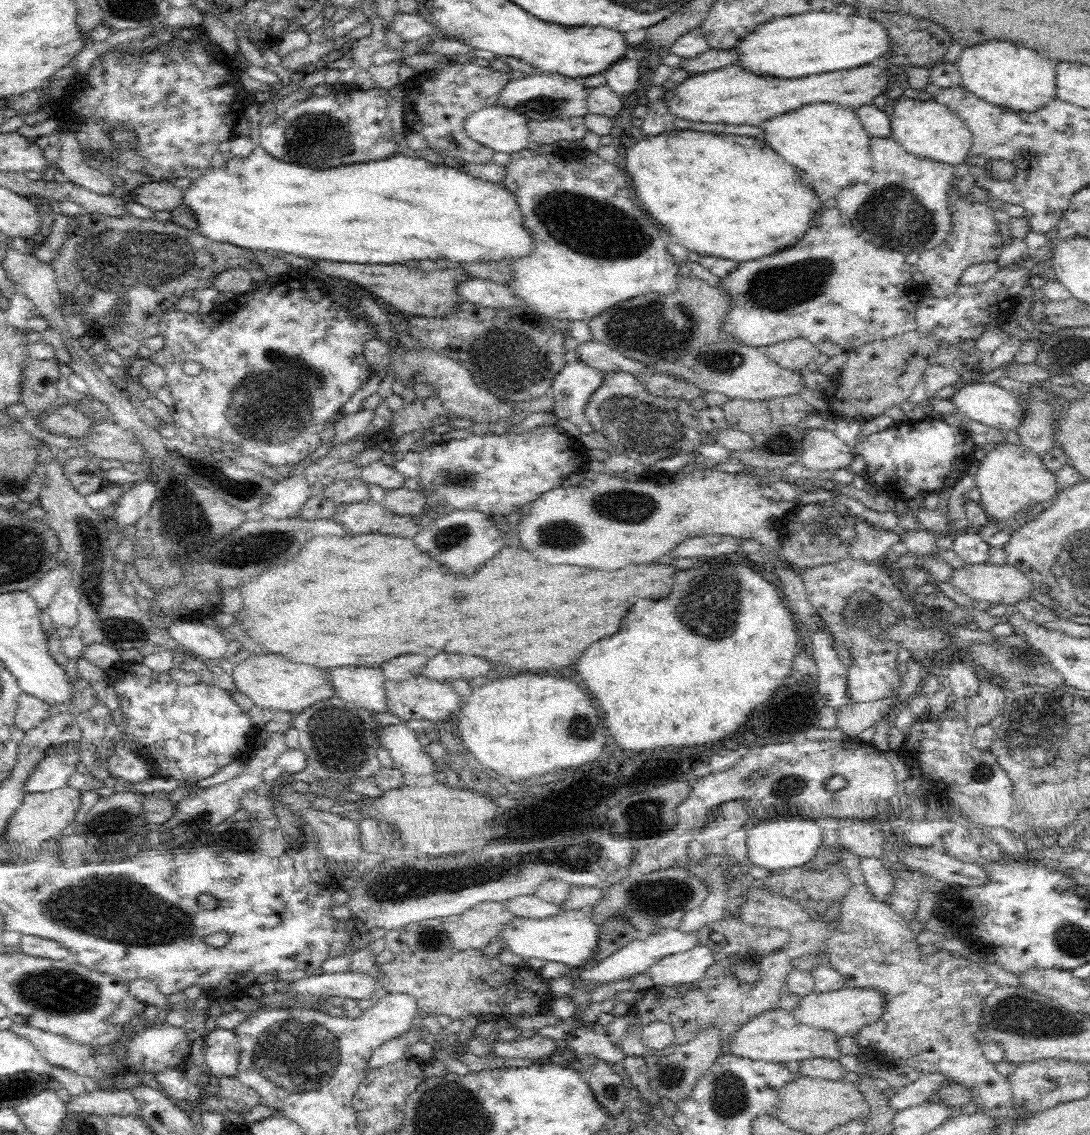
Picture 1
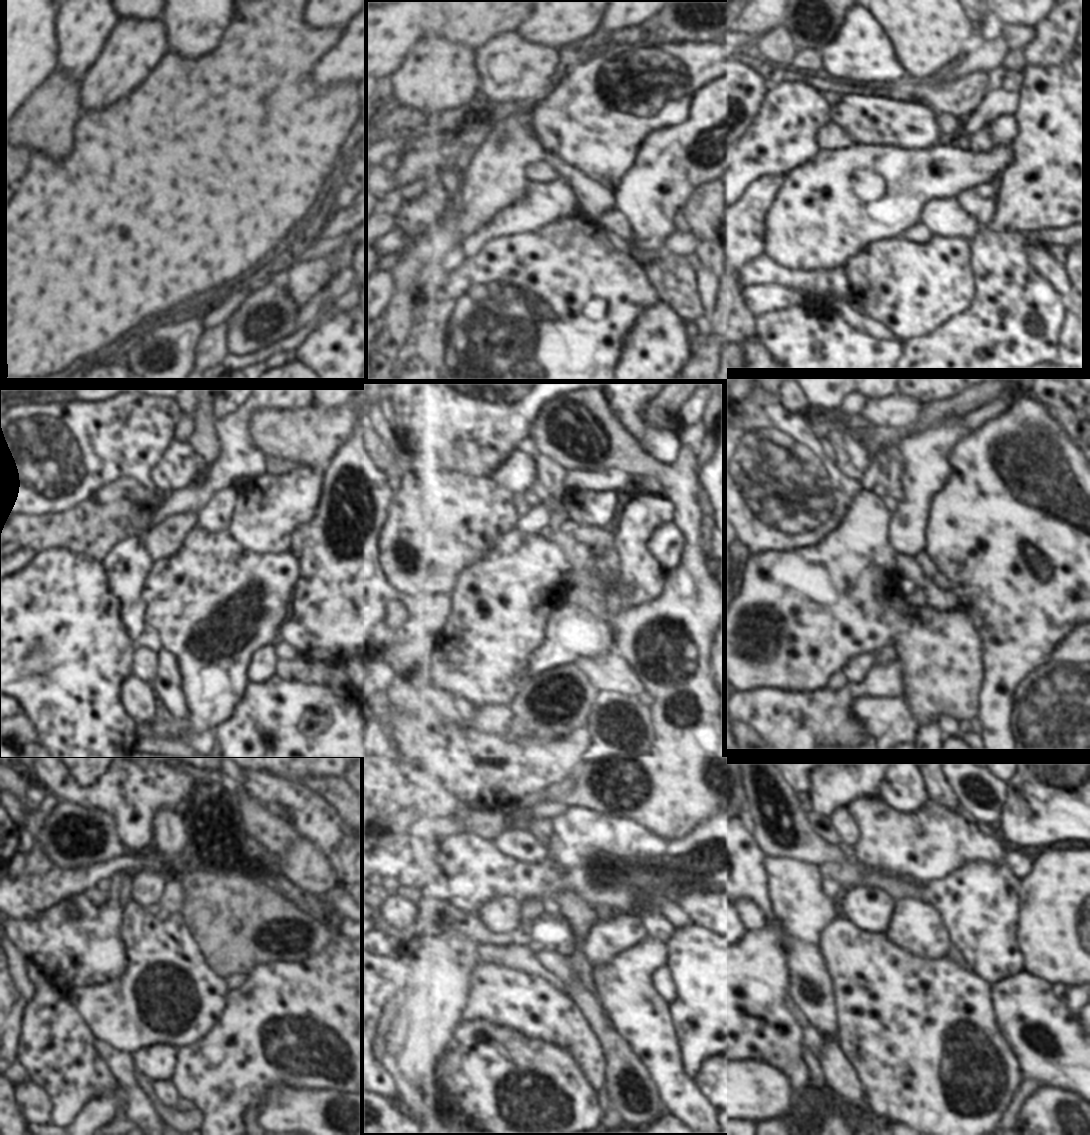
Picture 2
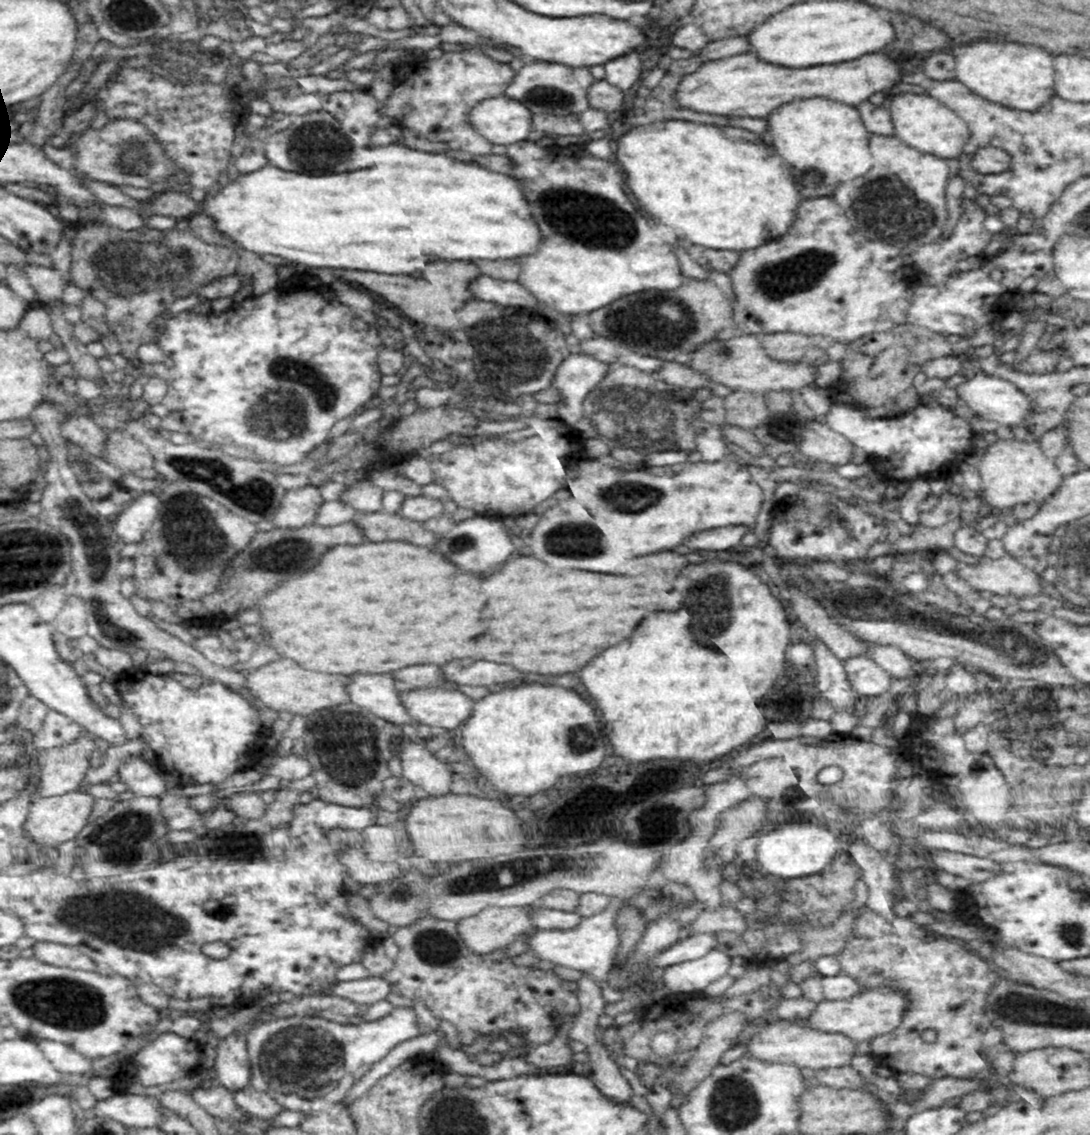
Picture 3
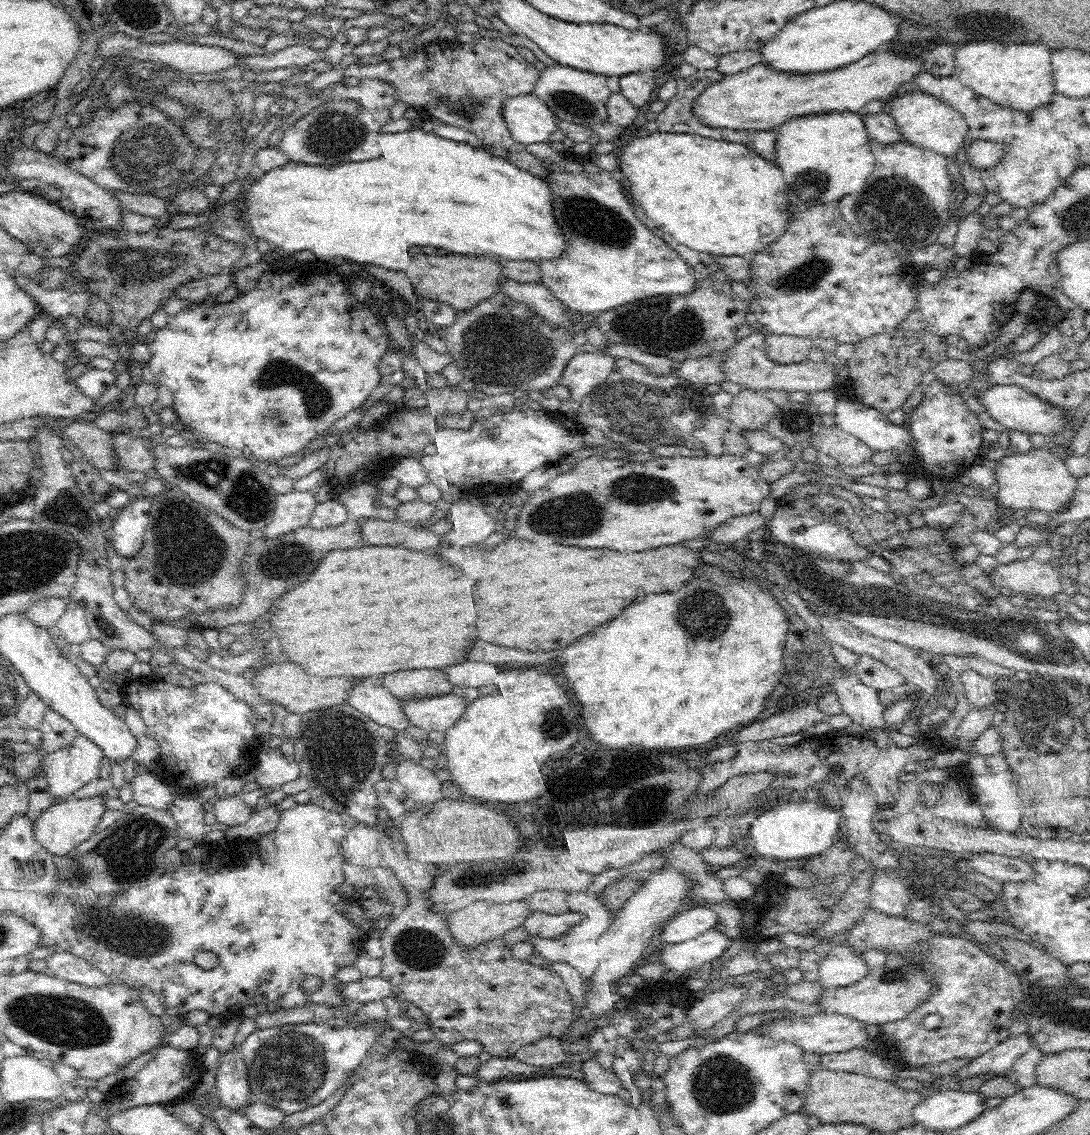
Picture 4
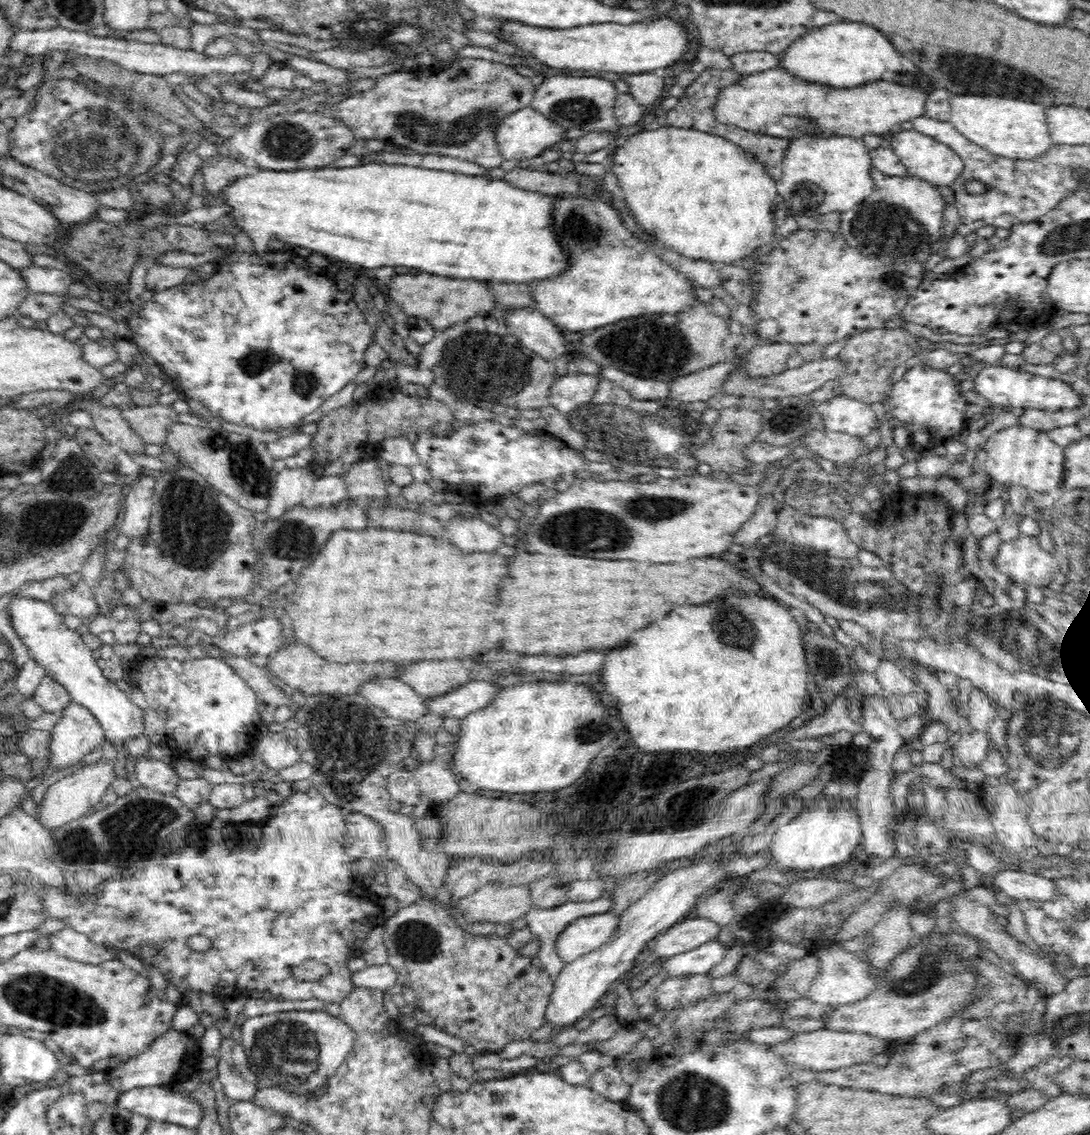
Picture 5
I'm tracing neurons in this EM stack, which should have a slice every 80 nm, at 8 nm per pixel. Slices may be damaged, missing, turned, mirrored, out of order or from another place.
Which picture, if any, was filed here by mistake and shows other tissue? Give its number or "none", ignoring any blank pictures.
2

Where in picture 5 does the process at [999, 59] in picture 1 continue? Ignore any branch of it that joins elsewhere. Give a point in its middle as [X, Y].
[1013, 129]

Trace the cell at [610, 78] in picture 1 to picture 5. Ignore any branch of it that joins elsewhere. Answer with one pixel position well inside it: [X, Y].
[645, 87]

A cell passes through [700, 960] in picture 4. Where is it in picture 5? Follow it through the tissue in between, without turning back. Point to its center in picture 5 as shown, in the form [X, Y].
[699, 961]

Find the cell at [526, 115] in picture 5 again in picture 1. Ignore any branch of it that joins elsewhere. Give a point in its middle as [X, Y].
[501, 131]

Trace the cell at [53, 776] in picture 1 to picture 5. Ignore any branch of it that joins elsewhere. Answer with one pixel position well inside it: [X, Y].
[76, 734]

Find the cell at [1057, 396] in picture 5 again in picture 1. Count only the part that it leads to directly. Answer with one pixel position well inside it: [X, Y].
[988, 404]

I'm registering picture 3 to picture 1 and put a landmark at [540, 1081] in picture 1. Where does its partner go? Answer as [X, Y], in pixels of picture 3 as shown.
[546, 1089]

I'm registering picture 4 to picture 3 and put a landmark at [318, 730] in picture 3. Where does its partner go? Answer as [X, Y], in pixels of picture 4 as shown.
[309, 735]

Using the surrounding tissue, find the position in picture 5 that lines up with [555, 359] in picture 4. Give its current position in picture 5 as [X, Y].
[533, 377]

